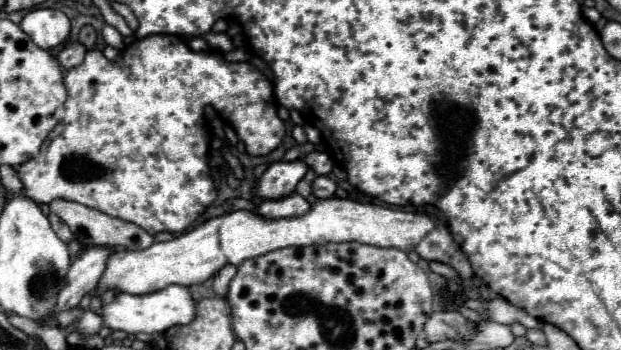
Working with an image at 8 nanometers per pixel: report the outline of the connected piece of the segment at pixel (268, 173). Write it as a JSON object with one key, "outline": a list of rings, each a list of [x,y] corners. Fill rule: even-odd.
{"outline":[[[302,159],[290,163],[274,163],[264,171],[258,181],[256,195],[270,199],[270,197],[286,197],[296,189],[296,183],[306,175],[308,165]]]}

